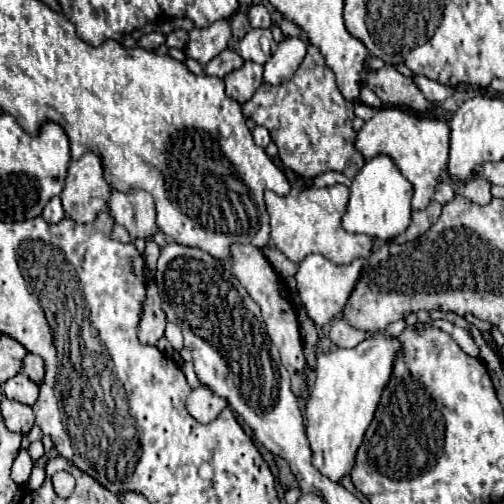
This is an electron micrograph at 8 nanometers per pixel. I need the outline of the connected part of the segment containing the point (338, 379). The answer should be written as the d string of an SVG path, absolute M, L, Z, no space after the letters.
M381 332L357 348L317 352L315 386L307 400L307 440L311 446L311 464L329 480L341 482L343 476L351 474L355 466L357 450L363 442L365 430L369 428L381 392L391 376L393 360L401 344L397 338L389 340Z

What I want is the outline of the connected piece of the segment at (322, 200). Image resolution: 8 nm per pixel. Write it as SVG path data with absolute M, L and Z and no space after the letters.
M341 184L327 188L307 188L297 196L277 196L275 192L267 190L265 206L271 224L271 242L295 264L299 264L309 254L323 254L335 264L349 264L359 256L367 258L371 254L371 236L351 234L341 228L341 216L345 214L347 200L349 188Z

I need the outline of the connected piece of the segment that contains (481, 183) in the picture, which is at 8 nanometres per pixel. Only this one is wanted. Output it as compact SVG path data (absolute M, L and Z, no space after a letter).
M477 176L473 182L469 182L469 184L463 188L463 196L465 196L467 200L479 204L479 206L485 206L485 204L489 204L491 198L493 198L493 196L491 196L491 186L493 186L493 184L491 184L489 180Z

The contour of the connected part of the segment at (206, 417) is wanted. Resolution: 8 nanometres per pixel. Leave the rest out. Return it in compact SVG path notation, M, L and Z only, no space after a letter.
M197 386L187 398L187 412L201 424L213 422L225 408L227 402L219 396L213 396L205 386Z

